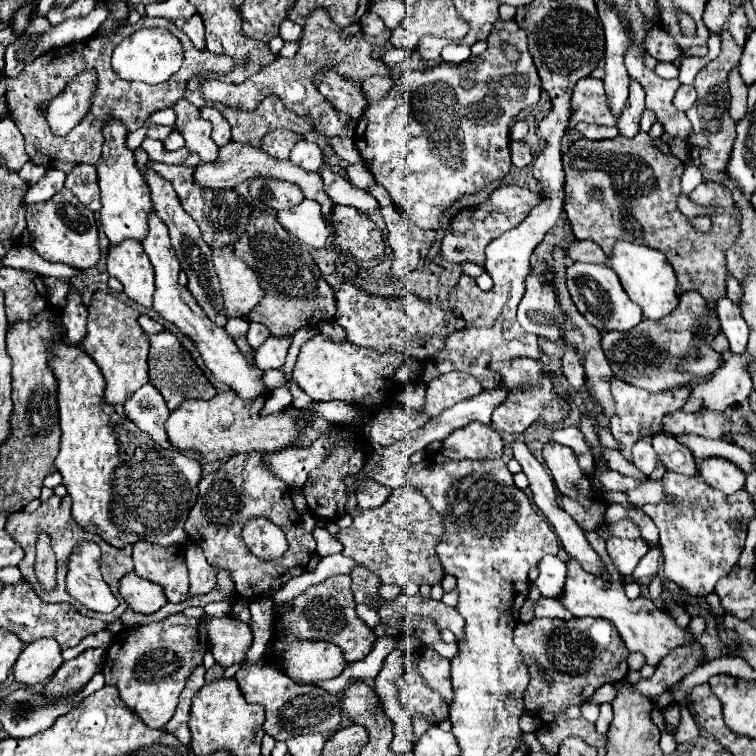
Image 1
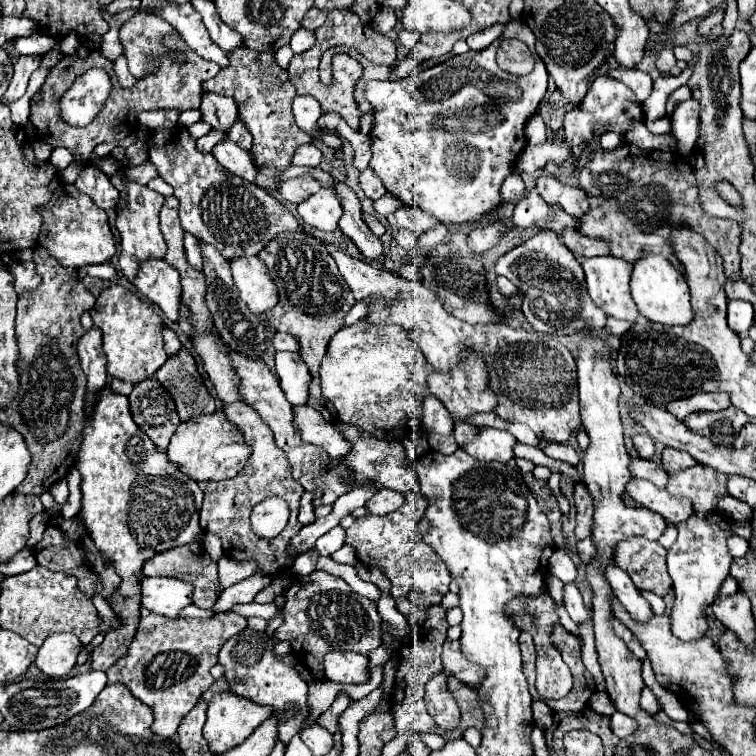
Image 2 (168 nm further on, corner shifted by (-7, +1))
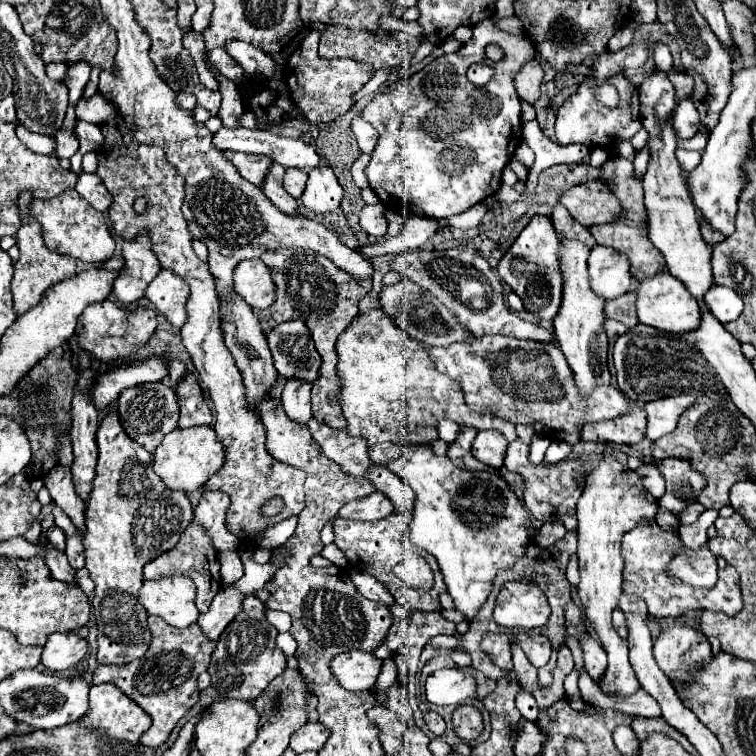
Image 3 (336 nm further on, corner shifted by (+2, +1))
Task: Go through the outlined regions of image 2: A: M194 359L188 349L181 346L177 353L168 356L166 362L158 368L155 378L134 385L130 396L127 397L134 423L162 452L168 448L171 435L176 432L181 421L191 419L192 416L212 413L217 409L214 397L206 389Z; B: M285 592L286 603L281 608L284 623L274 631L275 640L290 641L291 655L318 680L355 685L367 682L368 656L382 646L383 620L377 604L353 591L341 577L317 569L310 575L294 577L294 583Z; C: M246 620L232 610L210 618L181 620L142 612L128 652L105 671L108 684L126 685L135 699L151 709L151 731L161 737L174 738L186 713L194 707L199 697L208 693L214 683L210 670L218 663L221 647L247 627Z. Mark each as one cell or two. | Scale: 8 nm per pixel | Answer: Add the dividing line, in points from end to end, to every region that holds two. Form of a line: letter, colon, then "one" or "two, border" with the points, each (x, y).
A: two, border (154, 378), (170, 395), (177, 416), (181, 420)
B: two, border (367, 656), (352, 650), (330, 650), (322, 658), (322, 671), (325, 679)
C: one

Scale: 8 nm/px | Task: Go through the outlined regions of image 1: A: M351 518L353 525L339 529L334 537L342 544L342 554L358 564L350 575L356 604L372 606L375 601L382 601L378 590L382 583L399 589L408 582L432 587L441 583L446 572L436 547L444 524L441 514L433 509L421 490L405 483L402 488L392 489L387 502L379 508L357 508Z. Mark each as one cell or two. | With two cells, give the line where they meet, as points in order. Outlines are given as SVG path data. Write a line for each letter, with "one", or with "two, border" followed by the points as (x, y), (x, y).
A: two, border (358, 565), (364, 565), (372, 571), (381, 583)

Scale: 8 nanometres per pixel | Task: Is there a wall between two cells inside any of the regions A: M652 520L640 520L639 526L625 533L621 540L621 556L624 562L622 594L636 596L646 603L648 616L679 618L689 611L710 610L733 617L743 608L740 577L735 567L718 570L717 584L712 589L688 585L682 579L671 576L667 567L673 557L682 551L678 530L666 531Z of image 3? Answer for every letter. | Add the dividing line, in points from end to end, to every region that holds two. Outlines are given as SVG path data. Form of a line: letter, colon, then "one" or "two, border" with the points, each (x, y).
A: one

